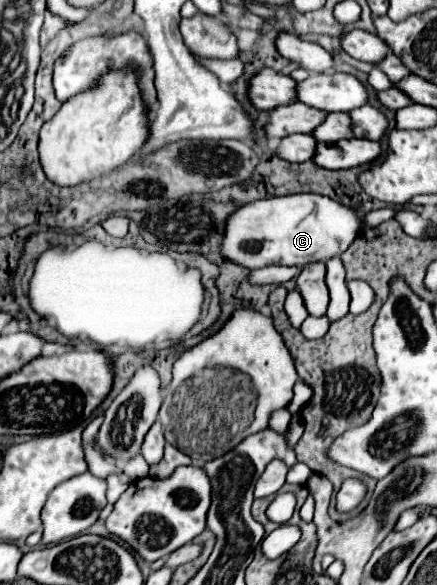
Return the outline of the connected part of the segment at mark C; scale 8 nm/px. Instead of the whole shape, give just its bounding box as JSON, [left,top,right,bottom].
[220,193,362,269]

